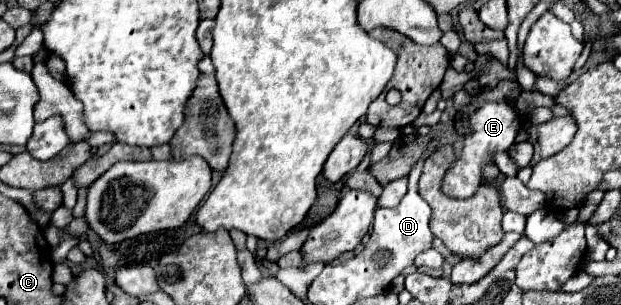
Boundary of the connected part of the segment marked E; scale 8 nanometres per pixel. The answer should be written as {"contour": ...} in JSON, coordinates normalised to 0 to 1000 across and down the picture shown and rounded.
{"contour":[[[784,334],[758,380],[758,439],[746,452],[746,492],[736,531],[720,557],[713,590],[713,630],[729,649],[758,649],[775,603],[775,557],[784,531],[794,531],[794,498],[816,498],[829,466],[829,446],[839,413],[839,380],[816,334]]]}

